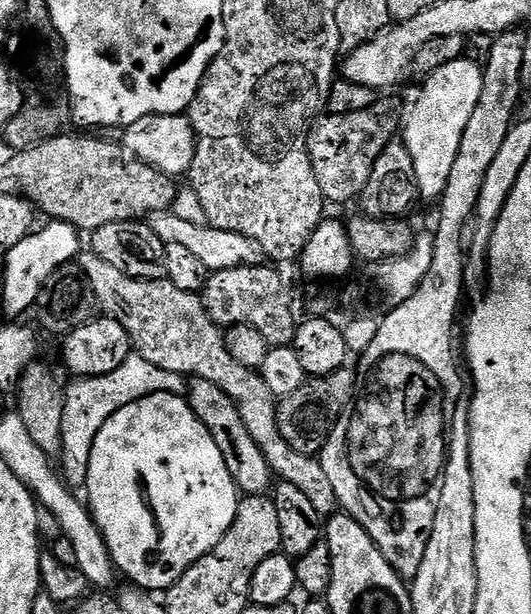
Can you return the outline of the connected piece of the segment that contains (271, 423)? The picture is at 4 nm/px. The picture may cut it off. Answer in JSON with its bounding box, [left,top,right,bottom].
[77,251,339,519]

